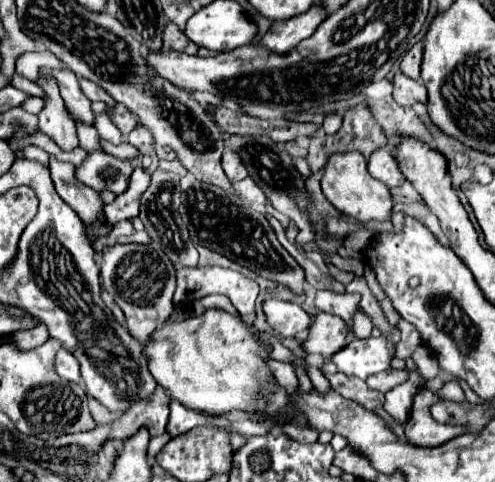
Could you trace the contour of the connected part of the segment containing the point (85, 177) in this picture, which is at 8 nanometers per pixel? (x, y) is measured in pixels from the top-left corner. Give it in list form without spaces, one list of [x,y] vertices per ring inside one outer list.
[[[92,152],[82,166],[76,168],[76,178],[94,190],[112,190],[122,194],[128,188],[132,164],[118,160],[106,152]]]

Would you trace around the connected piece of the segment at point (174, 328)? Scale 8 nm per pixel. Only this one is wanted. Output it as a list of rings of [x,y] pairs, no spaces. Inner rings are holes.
[[[214,308],[202,316],[164,324],[144,344],[144,356],[148,358],[148,370],[154,380],[186,408],[204,414],[224,414],[230,410],[252,412],[262,406],[268,414],[280,414],[288,398],[276,386],[262,360],[264,354],[266,348],[250,336],[250,330],[240,318]]]

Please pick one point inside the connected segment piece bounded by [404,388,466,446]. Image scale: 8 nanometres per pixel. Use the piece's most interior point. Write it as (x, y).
(421, 430)

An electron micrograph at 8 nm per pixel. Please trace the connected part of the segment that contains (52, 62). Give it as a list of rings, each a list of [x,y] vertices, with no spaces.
[[[38,48],[38,50],[34,50],[34,52],[24,52],[24,54],[20,54],[18,58],[16,58],[16,70],[20,72],[20,74],[24,74],[28,80],[36,80],[36,76],[38,76],[38,70],[42,68],[42,66],[50,66],[50,68],[62,68],[64,64],[60,62],[60,60],[54,54],[48,54],[46,50],[42,50],[42,48]]]

